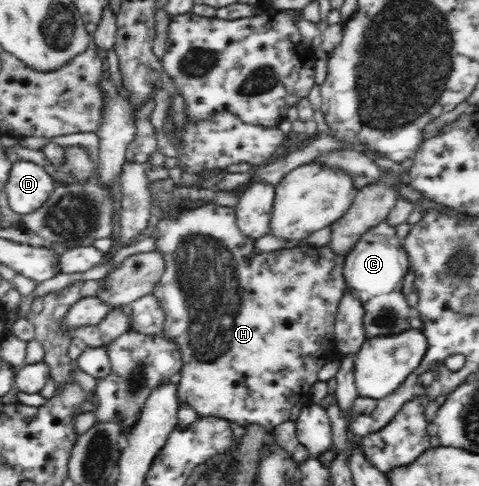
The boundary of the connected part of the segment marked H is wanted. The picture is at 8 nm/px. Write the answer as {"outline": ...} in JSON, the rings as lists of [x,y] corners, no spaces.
{"outline":[[[205,203],[195,209],[185,210],[171,219],[163,219],[153,234],[159,236],[158,251],[164,251],[166,266],[153,293],[161,300],[166,315],[163,332],[171,336],[182,351],[182,368],[177,374],[179,399],[181,404],[191,406],[200,417],[217,416],[227,421],[236,421],[239,425],[260,424],[269,432],[282,420],[290,418],[290,411],[296,401],[310,395],[312,385],[317,382],[319,369],[332,357],[338,357],[335,345],[334,322],[338,300],[346,286],[344,267],[346,253],[338,253],[330,244],[320,247],[304,246],[294,249],[276,250],[272,253],[252,254],[249,260],[244,257],[252,252],[253,238],[245,237],[236,226],[234,209],[218,203]]]}

